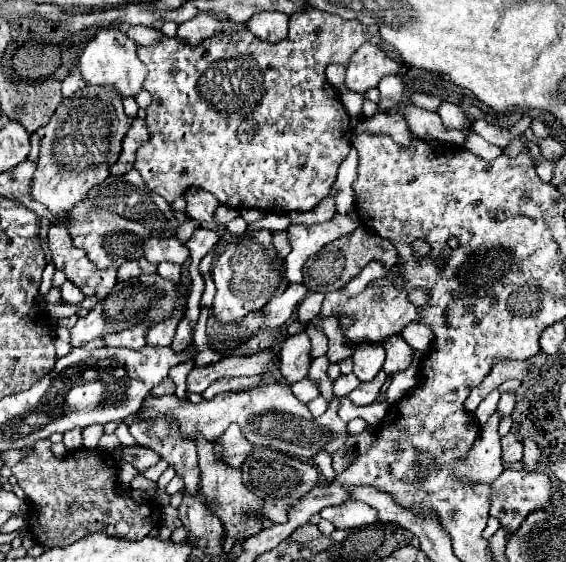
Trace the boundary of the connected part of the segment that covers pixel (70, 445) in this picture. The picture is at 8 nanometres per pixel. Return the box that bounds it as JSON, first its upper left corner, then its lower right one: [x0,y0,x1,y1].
[64,430,82,450]

